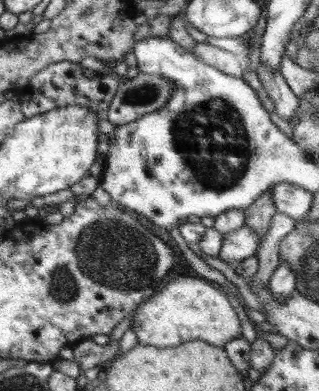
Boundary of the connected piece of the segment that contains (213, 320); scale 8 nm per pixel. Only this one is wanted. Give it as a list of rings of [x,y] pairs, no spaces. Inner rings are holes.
[[[184,274],[171,277],[158,292],[138,305],[136,310],[133,310],[131,318],[130,330],[135,332],[137,342],[155,347],[178,346],[183,342],[188,342],[188,340],[204,340],[204,342],[214,344],[214,346],[225,346],[228,341],[242,335],[240,318],[224,290],[215,284],[211,284],[206,279]]]

